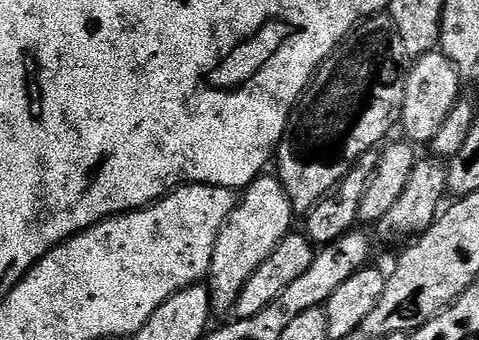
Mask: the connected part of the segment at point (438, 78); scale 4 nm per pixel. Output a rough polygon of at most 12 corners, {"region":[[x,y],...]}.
{"region":[[421,53],[404,79],[403,136],[430,143],[462,96],[455,67]]}

